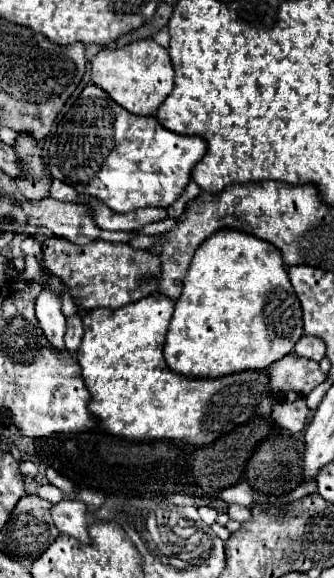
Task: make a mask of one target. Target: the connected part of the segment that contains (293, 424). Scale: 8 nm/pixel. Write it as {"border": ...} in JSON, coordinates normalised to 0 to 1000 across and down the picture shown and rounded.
{"border":[[[892,687],[880,697],[838,697],[814,704],[814,721],[826,728],[826,735],[868,742],[868,746],[904,746],[916,735],[916,721],[922,721],[922,704],[916,704],[916,690]]]}

